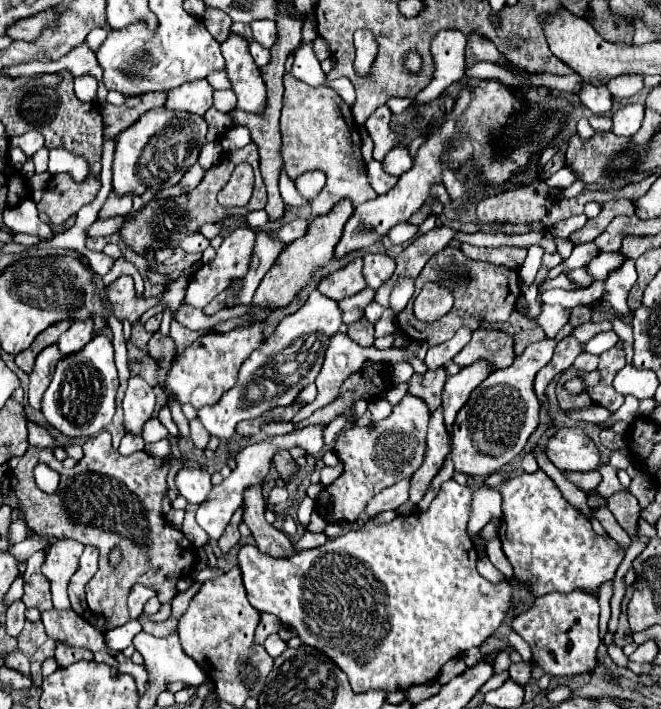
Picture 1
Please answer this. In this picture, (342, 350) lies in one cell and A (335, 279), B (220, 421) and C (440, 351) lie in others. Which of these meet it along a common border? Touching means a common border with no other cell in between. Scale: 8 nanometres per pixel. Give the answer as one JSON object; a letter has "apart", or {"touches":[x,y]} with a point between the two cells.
{"A":"apart","B":{"touches":[324,354]},"C":{"touches":[425,353]}}

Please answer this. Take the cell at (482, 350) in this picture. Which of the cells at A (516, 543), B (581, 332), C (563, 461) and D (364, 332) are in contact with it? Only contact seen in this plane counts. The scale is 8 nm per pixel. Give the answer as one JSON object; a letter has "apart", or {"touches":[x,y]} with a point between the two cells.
{"A":"apart","B":"apart","C":"apart","D":"apart"}

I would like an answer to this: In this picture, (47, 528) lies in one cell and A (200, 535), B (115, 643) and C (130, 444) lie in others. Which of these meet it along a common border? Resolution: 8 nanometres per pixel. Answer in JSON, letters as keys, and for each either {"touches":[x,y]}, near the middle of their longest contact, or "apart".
{"A":{"touches":[188,539]},"B":{"touches":[119,626]},"C":{"touches":[128,454]}}

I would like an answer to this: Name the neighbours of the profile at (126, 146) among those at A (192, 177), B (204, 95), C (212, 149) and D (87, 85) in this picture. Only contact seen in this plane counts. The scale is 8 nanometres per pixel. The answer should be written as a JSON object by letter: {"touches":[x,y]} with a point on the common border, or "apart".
{"A":{"touches":[178,182]},"B":{"touches":[182,112]},"C":{"touches":[199,151]},"D":"apart"}

